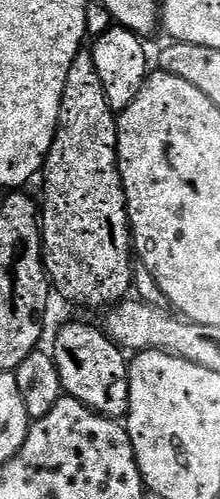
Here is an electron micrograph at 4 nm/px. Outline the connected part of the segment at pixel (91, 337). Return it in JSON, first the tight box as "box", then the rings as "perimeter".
{"box":[51,324,130,421],"perimeter":[[[89,324],[63,325],[53,340],[51,355],[59,370],[64,395],[83,402],[83,406],[101,416],[120,421],[129,414],[130,361],[126,353],[100,327],[97,328]]]}

